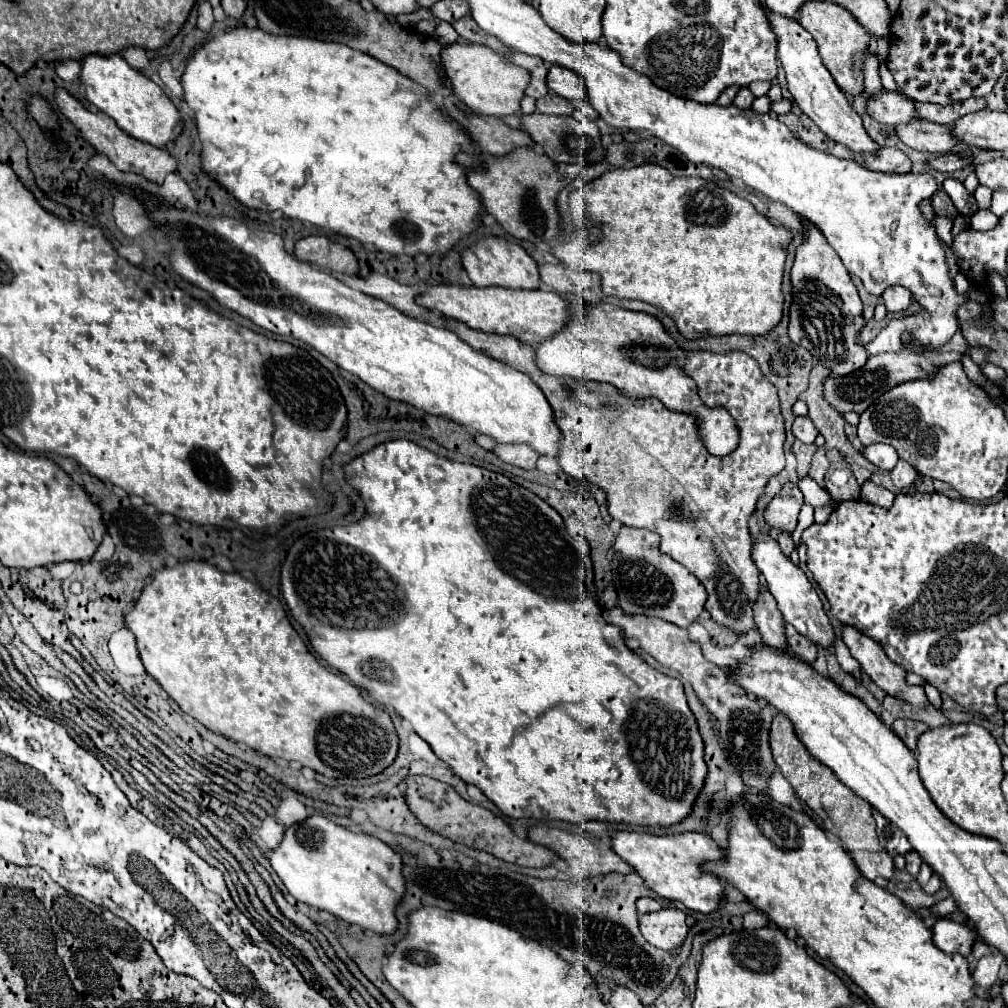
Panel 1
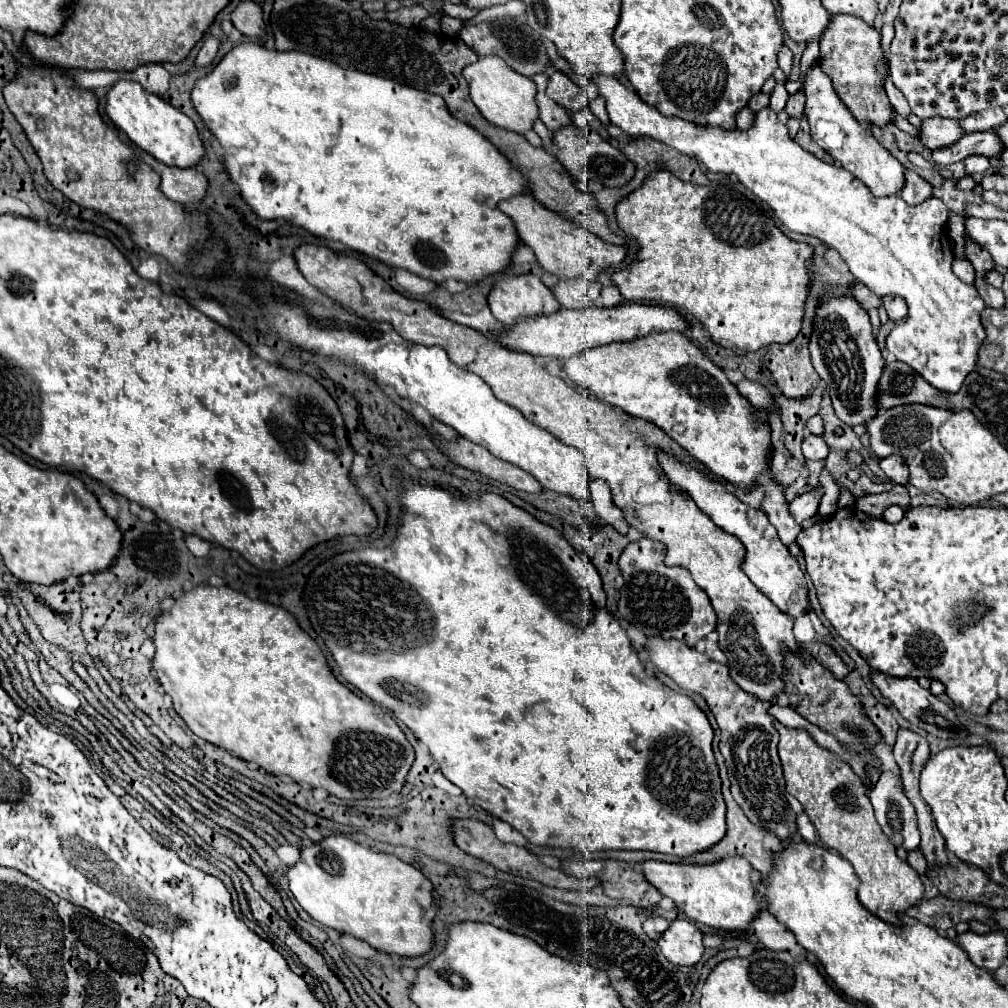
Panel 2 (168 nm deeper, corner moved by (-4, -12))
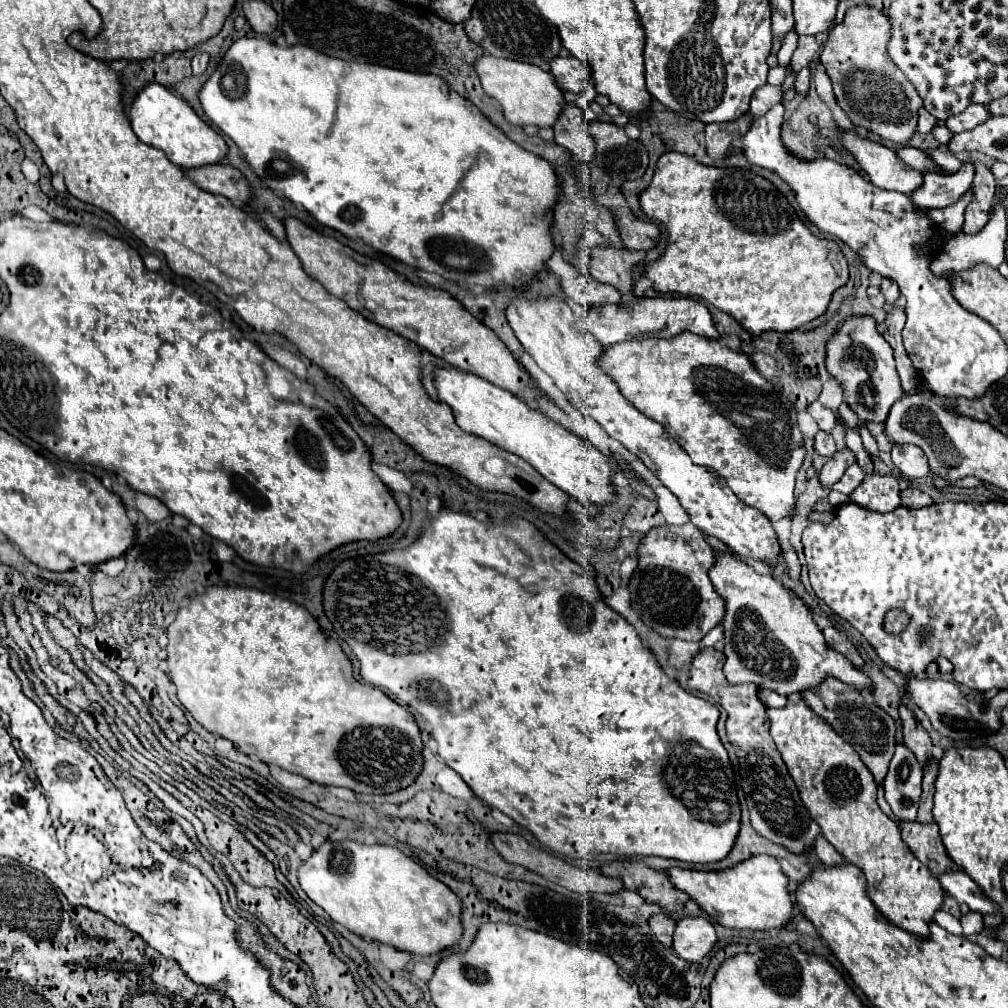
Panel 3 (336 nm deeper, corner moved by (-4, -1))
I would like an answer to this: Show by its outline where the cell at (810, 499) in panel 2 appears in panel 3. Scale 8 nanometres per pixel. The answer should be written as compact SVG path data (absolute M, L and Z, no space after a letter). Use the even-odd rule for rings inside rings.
M849 447L837 451L837 453L825 463L825 467L821 469L819 481L821 481L823 485L831 487L833 483L837 483L837 481L843 477L845 469L847 469L849 465L853 465L855 461L857 461L857 459L855 459L855 455L853 455L853 451L851 451Z

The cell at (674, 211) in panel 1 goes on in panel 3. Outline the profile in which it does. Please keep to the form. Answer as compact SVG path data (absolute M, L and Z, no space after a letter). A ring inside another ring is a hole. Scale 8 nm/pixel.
M669 151L665 155L659 157L657 161L657 167L655 167L655 175L653 175L653 181L651 185L641 193L639 197L639 203L641 203L641 209L643 213L653 219L655 223L661 223L665 229L667 229L667 235L669 235L669 247L667 251L663 253L661 259L657 259L655 263L651 263L647 267L647 277L653 281L653 287L657 291L663 291L663 293L679 293L679 295L685 295L685 297L695 297L695 299L703 299L703 301L709 301L711 305L715 305L717 309L729 313L731 317L735 317L751 335L761 335L763 331L767 329L775 329L775 331L781 331L781 333L787 333L787 331L795 331L799 329L801 325L821 317L825 311L827 311L827 305L833 297L833 293L843 287L849 279L849 267L847 267L847 259L845 255L841 253L841 249L837 247L835 241L831 239L821 239L817 235L813 235L809 231L809 227L799 219L799 215L795 213L793 205L781 195L781 191L771 183L767 181L765 177L761 175L755 175L753 171L749 169L737 169L737 167L707 167L699 161L695 161L693 157L689 155L683 155L683 153L677 153L677 151Z

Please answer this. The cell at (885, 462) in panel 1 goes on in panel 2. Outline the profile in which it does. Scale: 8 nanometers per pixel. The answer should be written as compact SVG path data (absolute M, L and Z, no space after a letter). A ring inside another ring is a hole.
M887 456L887 458L879 460L879 466L893 484L907 484L909 470L907 470L907 464L901 456Z

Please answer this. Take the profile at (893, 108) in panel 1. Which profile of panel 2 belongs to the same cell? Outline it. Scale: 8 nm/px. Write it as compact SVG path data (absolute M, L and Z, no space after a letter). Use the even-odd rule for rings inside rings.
M927 118L919 126L917 140L925 148L935 150L935 148L949 146L949 144L957 142L961 136L963 136L963 130L959 128L957 120L949 120L949 118Z

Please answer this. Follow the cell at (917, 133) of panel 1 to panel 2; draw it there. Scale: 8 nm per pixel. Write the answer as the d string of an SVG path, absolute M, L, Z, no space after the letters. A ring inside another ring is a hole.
M973 132L973 134L963 134L959 142L947 146L947 148L937 148L931 152L931 160L939 166L949 166L959 160L965 160L971 154L979 156L997 156L1001 152L1001 142L993 132Z

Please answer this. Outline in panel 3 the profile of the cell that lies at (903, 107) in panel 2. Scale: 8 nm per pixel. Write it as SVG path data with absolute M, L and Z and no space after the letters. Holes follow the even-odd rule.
M921 109L919 111L919 127L917 127L917 131L919 133L929 133L935 125L937 125L937 119L931 113L927 113L927 109Z

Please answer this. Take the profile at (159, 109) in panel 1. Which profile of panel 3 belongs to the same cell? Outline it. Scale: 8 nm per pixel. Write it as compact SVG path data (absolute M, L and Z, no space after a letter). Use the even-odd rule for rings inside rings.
M149 83L133 101L129 119L133 125L135 135L139 141L161 149L175 165L183 169L191 167L203 167L203 165L215 165L221 163L221 159L227 155L227 143L219 133L215 133L201 117L189 107L185 99L169 91L167 87L159 83Z

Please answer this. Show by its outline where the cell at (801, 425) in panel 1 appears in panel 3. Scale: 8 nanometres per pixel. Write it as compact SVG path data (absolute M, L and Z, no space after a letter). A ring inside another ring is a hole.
M819 431L817 437L815 437L815 451L819 455L829 455L831 457L837 451L833 437L829 433L825 433L825 431Z

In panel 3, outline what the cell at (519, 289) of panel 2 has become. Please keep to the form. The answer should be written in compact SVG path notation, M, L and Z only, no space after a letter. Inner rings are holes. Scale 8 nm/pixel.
M519 297L507 309L507 319L525 351L555 381L555 385L565 393L571 405L575 405L583 415L593 417L613 439L623 443L635 457L639 457L679 499L693 525L697 525L707 535L715 535L737 553L745 555L749 561L777 561L781 547L771 521L757 509L743 505L739 497L735 497L735 493L727 489L727 483L723 481L723 477L719 477L719 473L695 465L691 457L679 447L679 443L667 437L669 433L663 429L663 425L659 425L651 417L645 417L631 405L631 401L621 395L615 381L597 365L605 347L595 341L595 337L581 335L581 331L573 327L575 319L571 307L565 301L553 297L529 301Z

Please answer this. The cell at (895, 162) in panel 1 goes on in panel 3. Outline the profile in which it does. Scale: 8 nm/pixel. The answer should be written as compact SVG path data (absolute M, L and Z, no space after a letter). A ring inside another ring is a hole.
M963 163L955 175L939 175L939 173L925 173L925 183L913 193L915 205L919 209L935 209L947 207L957 203L971 187L975 169L969 163Z

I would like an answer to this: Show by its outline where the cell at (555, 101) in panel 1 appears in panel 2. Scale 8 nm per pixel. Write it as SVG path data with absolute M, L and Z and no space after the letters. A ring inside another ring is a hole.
M588 107L571 114L571 120L573 120L573 125L579 126L581 130L599 130L602 126Z

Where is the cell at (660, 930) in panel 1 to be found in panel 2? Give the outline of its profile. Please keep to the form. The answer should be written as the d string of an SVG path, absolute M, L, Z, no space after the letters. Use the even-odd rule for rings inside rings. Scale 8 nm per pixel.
M673 920L667 932L657 940L663 956L677 966L693 966L703 956L701 930L689 920Z

